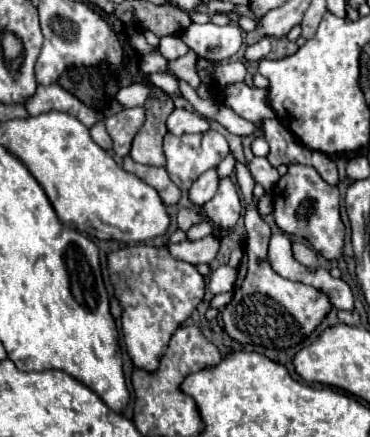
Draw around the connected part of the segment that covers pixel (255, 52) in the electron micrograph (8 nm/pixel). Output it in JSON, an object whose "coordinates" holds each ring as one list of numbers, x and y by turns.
{"coordinates":[[264,37,262,41,258,41,256,45,250,45,250,47,246,49,246,61,264,59,268,53,270,53,270,41]]}

